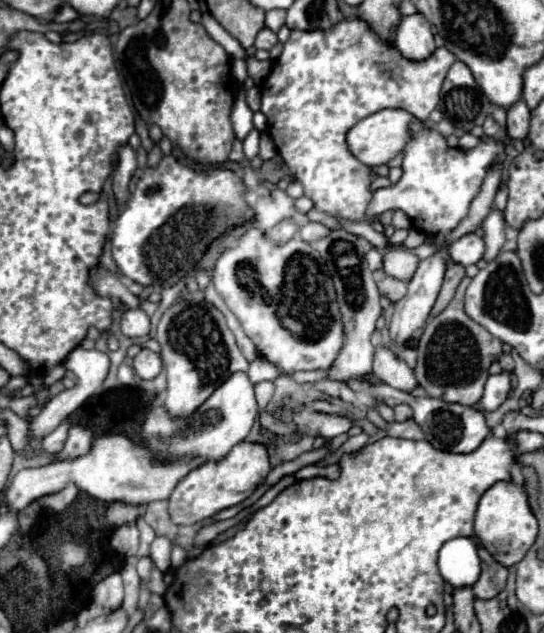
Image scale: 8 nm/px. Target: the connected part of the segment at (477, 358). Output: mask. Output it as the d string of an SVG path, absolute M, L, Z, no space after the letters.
M464 278L452 302L424 326L424 332L416 346L418 366L414 372L428 396L474 406L482 398L490 364L502 356L502 342L464 312L464 292L468 284L470 278Z

